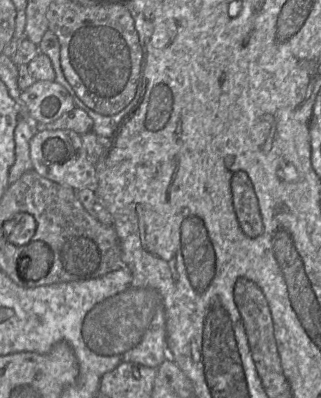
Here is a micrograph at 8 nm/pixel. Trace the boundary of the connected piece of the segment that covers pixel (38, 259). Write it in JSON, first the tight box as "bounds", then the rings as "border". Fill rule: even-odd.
{"bounds":[19,241,51,280],"border":[[[38,241],[22,252],[19,273],[25,280],[39,280],[49,272],[51,266],[51,249],[43,241]]]}

